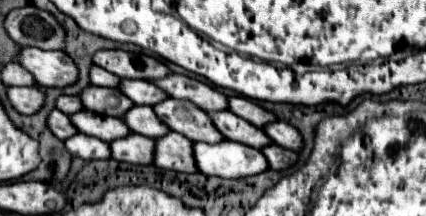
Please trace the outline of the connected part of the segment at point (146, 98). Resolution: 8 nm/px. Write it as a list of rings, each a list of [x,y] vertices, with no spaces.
[[[122,79],[118,89],[132,99],[136,105],[156,105],[160,101],[166,99],[166,93],[162,89],[158,89],[154,83],[148,81],[140,81],[140,79]]]

